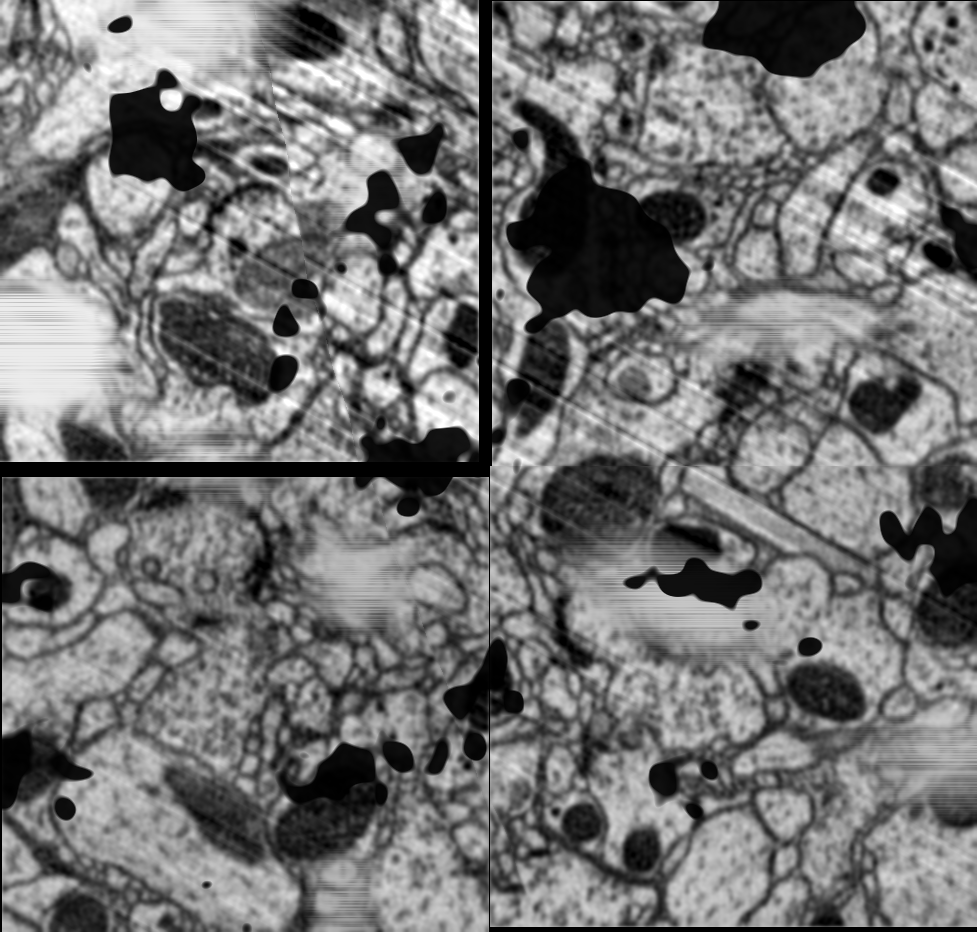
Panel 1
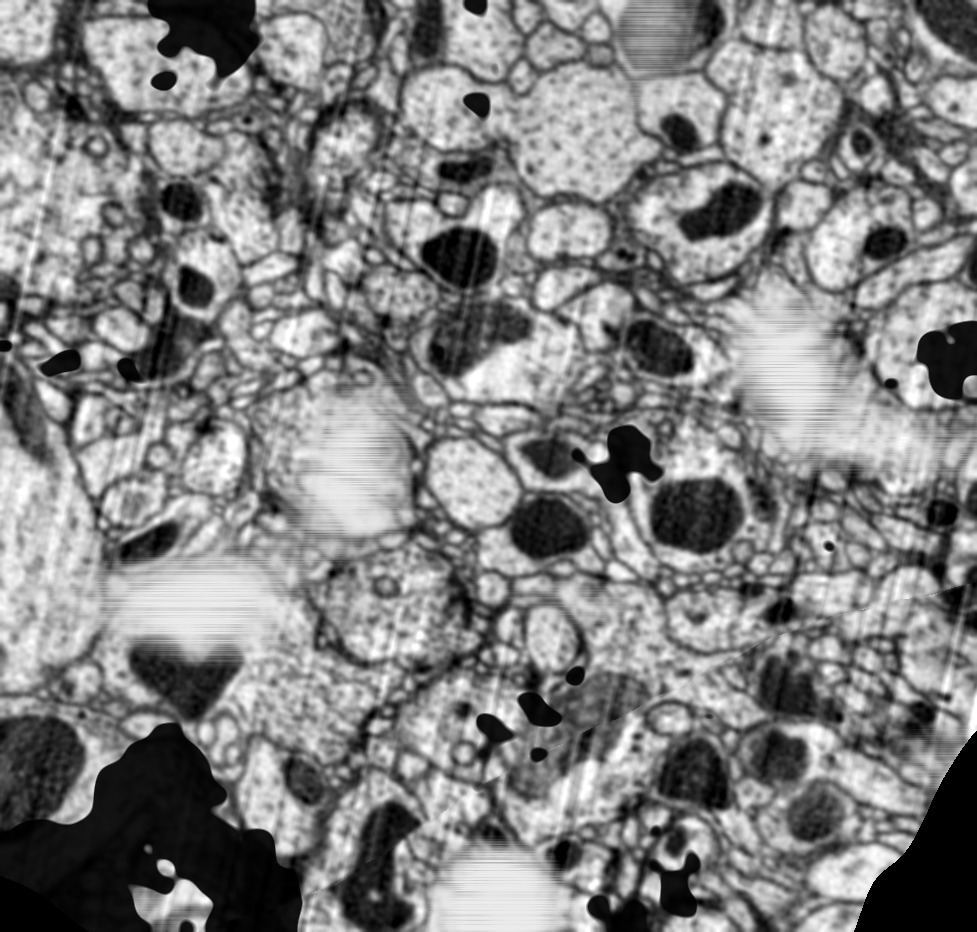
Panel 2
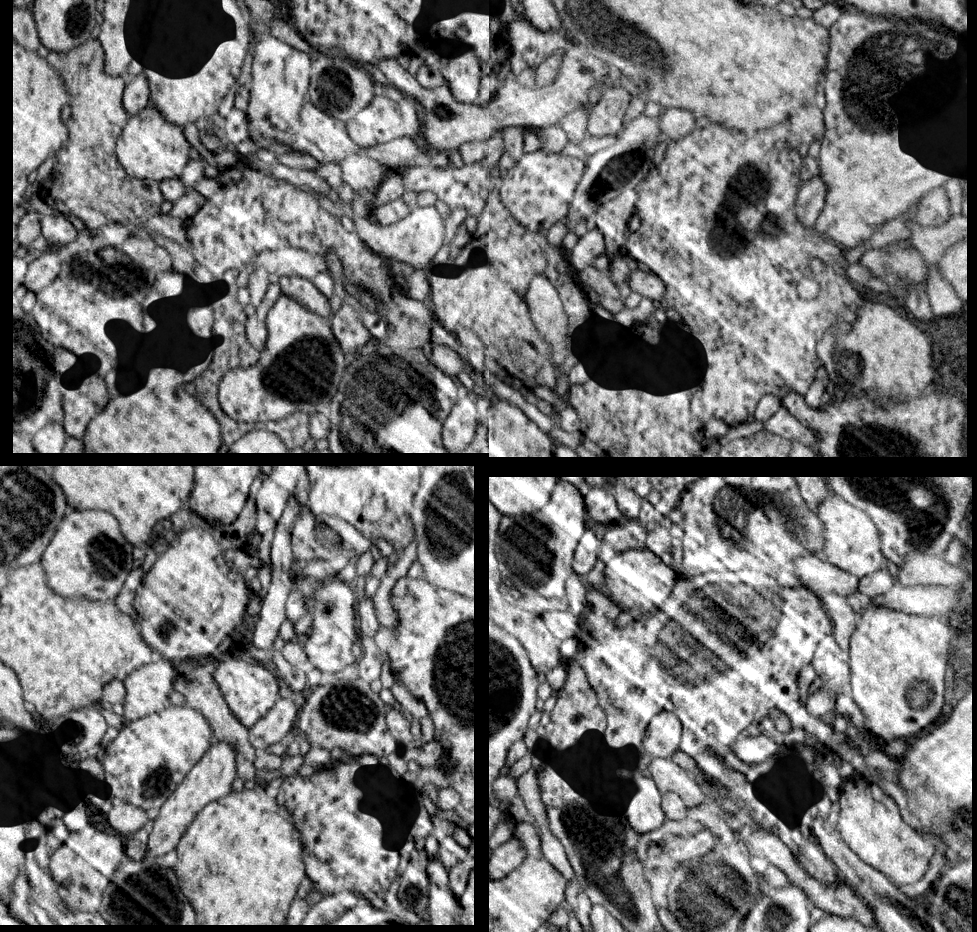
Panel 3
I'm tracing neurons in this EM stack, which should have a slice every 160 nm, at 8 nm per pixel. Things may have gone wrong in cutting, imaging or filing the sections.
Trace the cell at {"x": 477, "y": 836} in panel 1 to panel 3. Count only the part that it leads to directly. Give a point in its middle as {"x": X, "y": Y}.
{"x": 462, "y": 71}

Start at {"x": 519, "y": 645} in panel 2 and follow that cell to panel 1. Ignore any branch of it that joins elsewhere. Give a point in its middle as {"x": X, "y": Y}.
{"x": 396, "y": 299}

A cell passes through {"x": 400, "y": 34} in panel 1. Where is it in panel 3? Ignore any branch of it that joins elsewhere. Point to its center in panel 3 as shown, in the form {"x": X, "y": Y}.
{"x": 725, "y": 647}

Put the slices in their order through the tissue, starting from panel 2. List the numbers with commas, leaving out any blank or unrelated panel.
2, 3, 1

